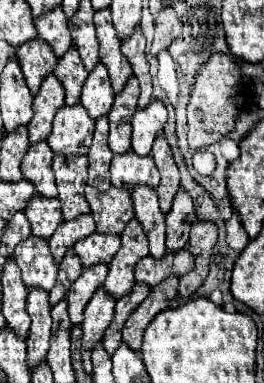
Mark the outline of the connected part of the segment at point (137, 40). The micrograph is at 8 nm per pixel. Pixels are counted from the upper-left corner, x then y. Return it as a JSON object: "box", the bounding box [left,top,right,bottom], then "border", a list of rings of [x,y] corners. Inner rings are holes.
{"box":[121,29,151,109],"border":[[[137,29],[137,33],[133,33],[133,37],[129,37],[129,41],[123,41],[121,51],[127,57],[127,61],[131,63],[133,75],[141,83],[139,107],[145,109],[151,101],[151,75],[149,75],[149,63],[147,63],[147,57],[145,57],[145,37],[141,35],[139,29]]]}

